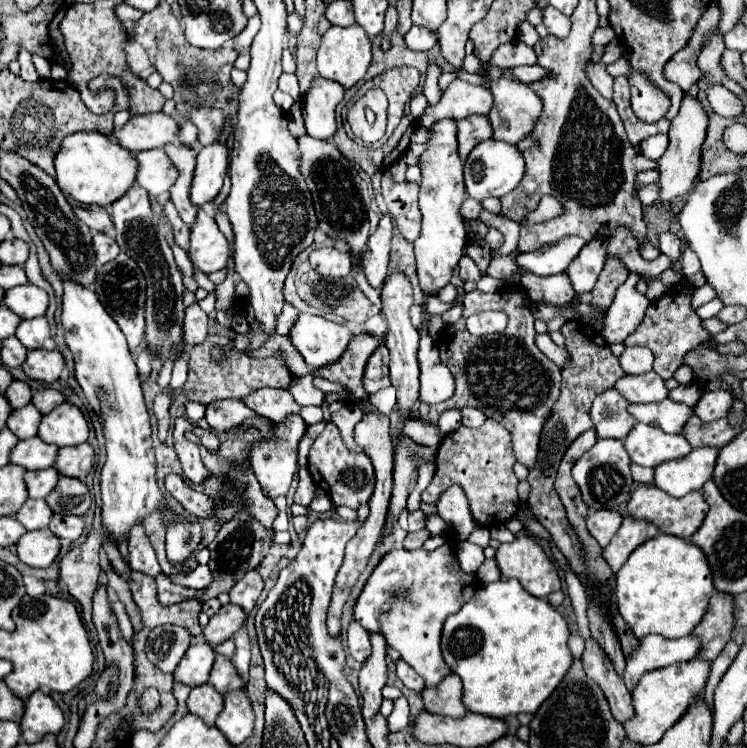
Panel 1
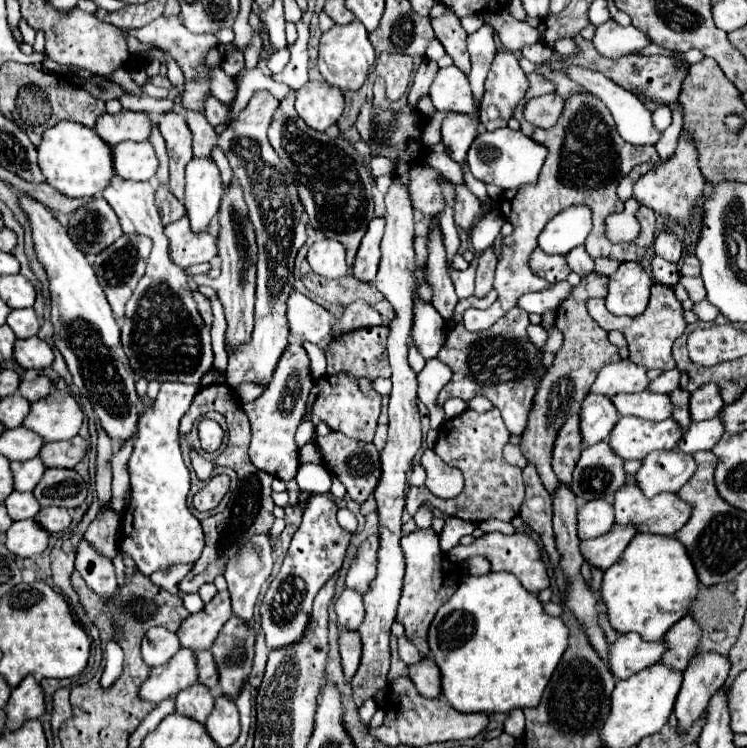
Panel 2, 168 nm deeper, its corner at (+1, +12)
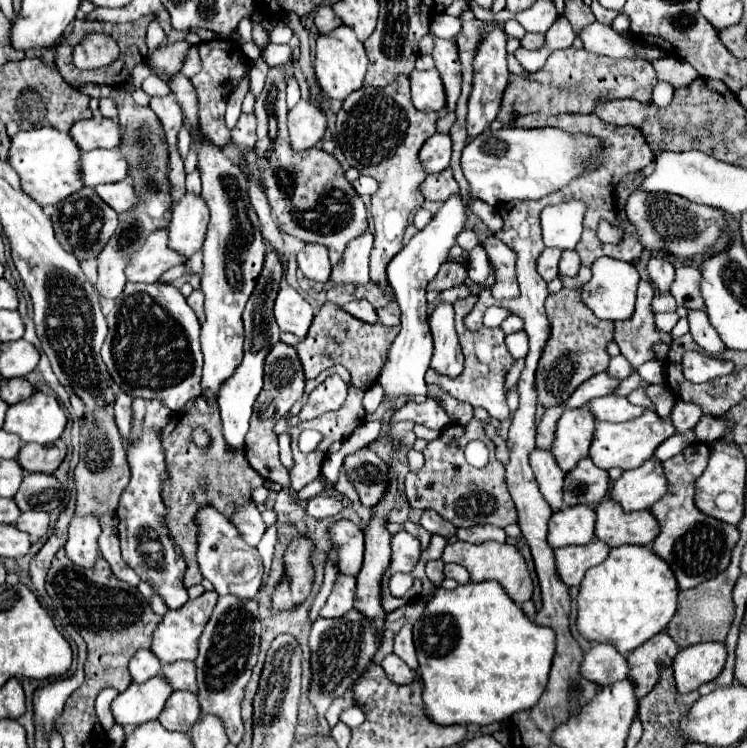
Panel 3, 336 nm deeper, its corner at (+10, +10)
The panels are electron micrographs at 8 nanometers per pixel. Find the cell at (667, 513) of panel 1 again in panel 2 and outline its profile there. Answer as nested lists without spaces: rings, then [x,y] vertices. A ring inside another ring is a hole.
[[[623,486],[615,494],[615,524],[635,524],[637,532],[649,532],[649,534],[659,534],[659,536],[673,536],[681,526],[691,516],[691,506],[685,504],[677,494],[671,492],[661,492],[655,498],[645,498],[639,488],[633,486]]]

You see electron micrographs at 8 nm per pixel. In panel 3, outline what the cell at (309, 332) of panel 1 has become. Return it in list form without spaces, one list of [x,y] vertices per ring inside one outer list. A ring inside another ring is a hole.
[[[282,286],[274,304],[274,316],[282,332],[292,332],[302,340],[312,324],[314,308],[292,286]]]

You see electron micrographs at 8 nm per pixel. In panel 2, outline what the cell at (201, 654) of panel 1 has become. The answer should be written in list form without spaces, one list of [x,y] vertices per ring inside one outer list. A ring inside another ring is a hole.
[[[181,648],[167,664],[155,666],[149,678],[139,688],[139,698],[145,702],[159,704],[161,700],[175,696],[197,682],[195,654]]]

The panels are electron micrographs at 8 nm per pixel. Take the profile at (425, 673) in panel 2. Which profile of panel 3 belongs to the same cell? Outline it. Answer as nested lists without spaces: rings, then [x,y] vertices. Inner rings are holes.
[[[390,654],[382,660],[382,668],[388,674],[388,678],[396,684],[412,684],[420,682],[420,676],[416,670],[410,670],[404,660],[400,660],[396,654]]]

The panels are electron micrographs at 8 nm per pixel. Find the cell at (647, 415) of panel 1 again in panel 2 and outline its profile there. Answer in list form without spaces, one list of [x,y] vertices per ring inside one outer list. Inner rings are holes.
[[[637,392],[637,394],[617,394],[611,396],[613,406],[619,416],[637,416],[645,420],[667,420],[671,418],[673,404],[667,394]]]

